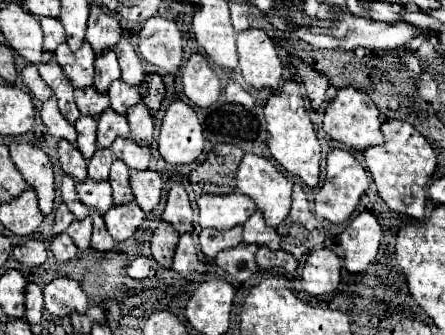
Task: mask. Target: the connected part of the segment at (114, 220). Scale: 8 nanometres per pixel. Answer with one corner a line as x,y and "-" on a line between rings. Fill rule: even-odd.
135,202
109,208
109,212
103,216
103,220
115,242
123,242
123,240
131,238
135,234
135,230
141,228
141,224
143,224
141,212
143,210

